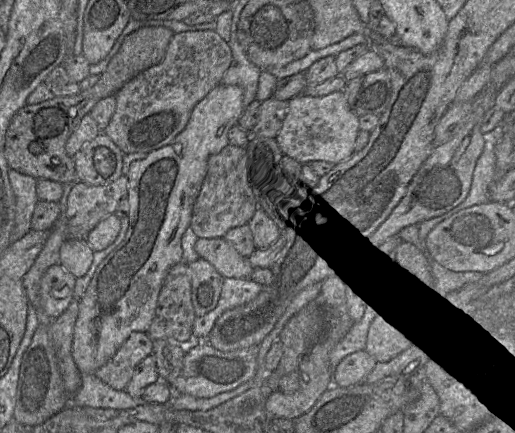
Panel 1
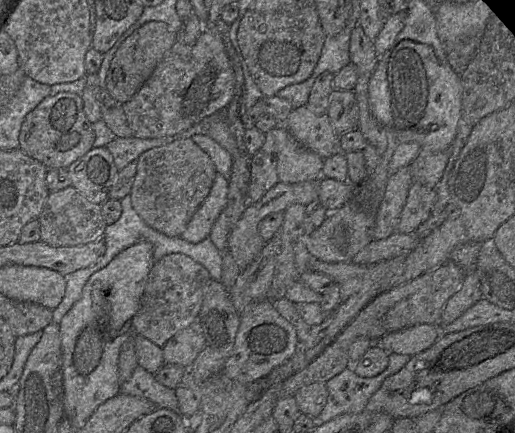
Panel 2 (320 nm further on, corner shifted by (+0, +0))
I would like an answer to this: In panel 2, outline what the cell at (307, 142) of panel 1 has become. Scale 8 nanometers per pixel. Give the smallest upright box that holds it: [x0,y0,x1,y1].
[285,105,342,159]

